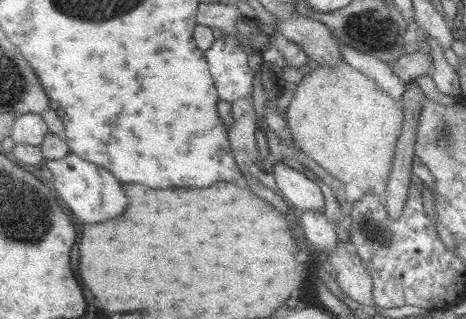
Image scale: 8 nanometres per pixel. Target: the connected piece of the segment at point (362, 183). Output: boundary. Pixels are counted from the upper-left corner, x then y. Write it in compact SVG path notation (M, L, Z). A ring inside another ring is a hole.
M340 61L335 65L320 65L312 72L305 74L301 81L297 85L297 90L293 96L287 111L287 122L291 128L292 137L298 144L300 150L314 160L320 167L328 172L333 178L341 180L345 184L353 182L359 186L359 188L367 193L372 191L374 193L384 195L385 188L387 187L387 180L392 174L392 162L394 162L394 152L396 152L396 142L400 137L401 130L404 124L405 114L403 113L403 101L397 101L392 98L378 83L377 80L362 74L359 70L356 70L353 66L350 66L346 61Z

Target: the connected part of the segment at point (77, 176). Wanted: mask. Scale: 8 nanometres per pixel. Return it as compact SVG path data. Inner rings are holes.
M68 154L60 160L46 160L44 166L48 168L46 176L52 180L52 189L64 202L66 210L72 212L80 222L104 222L116 218L128 206L128 198L122 192L122 182L116 180L108 170L87 162L74 154Z

